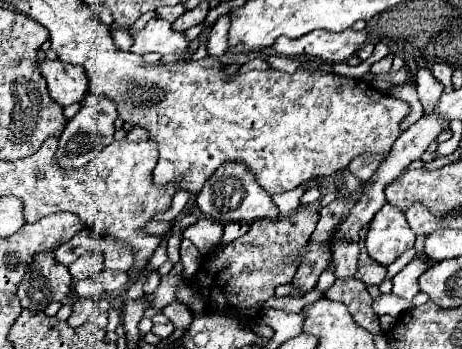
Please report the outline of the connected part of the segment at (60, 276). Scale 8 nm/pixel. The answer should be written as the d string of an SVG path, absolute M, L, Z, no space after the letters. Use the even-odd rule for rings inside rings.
M54 254L38 256L32 274L34 276L24 276L18 288L18 298L24 310L40 312L46 310L52 300L62 302L64 298L68 298L72 288L72 276L66 266L54 260Z

